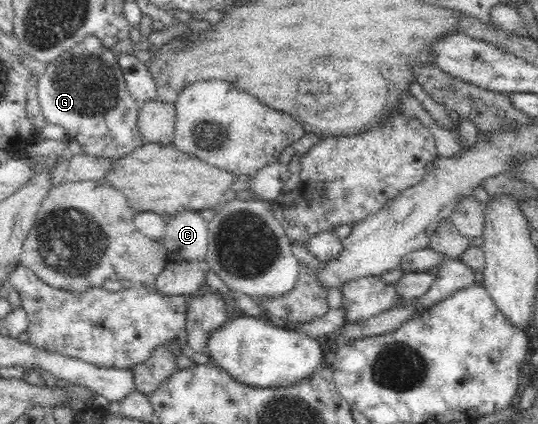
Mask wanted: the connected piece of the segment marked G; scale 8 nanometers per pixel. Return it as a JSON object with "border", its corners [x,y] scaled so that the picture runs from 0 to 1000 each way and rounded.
{"border":[[[180,87],[162,92],[113,125],[99,146],[86,151],[82,170],[71,182],[69,224],[86,288],[117,300],[123,316],[143,333],[162,366],[217,377],[270,340],[268,321],[257,302],[260,248],[234,208],[217,123],[193,111]]]}

